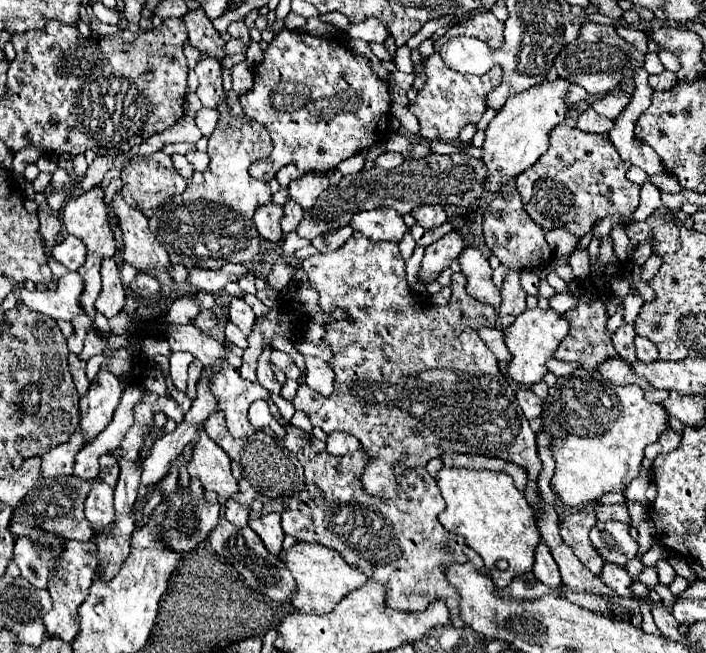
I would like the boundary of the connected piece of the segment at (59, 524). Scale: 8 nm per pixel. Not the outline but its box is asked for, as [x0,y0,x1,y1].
[9,477,93,541]

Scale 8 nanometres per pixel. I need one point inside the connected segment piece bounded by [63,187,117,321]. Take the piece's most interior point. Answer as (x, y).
(85, 217)

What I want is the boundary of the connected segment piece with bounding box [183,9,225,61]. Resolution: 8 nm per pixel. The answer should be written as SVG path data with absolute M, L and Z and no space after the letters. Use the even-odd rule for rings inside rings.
M201 9L187 11L185 17L183 17L183 21L185 21L187 29L189 29L189 39L187 39L189 45L193 45L199 51L205 51L209 57L215 57L219 61L225 57L223 55L225 41L213 29L211 21L205 17L205 13L201 13Z

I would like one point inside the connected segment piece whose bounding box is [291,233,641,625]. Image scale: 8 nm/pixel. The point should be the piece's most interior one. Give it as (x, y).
(411, 384)

